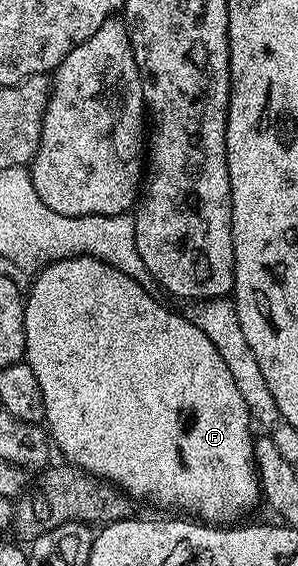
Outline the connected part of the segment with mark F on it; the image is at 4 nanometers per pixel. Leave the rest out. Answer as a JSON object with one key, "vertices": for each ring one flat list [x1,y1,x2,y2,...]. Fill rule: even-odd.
{"vertices":[[91,256,64,258,50,262,36,271,25,300,25,356,24,361,35,372,39,379,39,388,43,388,45,421,47,433,52,445,62,454,66,463,80,466,94,478,112,483,118,490,123,490,133,500,142,498,145,502,154,502,157,506,170,506,170,511,180,512,185,516,196,516,206,524,233,524,247,513,261,498,261,483,257,480,257,465,253,459,255,434,249,431,251,419,247,404,243,404,243,395,231,376,231,368,215,344,195,328,195,324,184,313,176,314,168,310,157,298,152,298,145,291,146,287,136,282,127,272,119,272,111,264]]}

